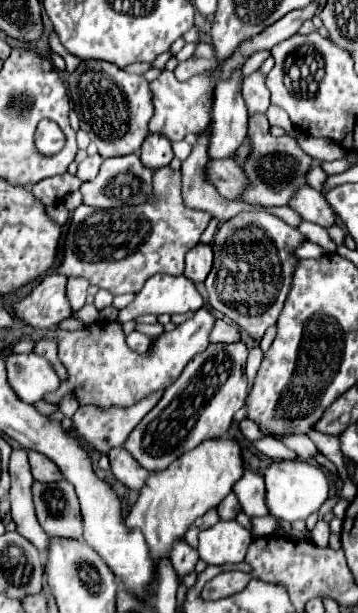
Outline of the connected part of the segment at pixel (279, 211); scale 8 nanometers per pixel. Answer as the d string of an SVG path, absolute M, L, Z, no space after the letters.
M209 128L197 134L197 142L193 144L189 158L187 158L187 160L183 162L183 166L181 166L181 172L183 172L183 198L185 198L185 204L187 204L189 208L205 210L205 212L209 212L211 216L219 218L221 222L227 222L229 218L233 218L233 216L239 214L239 212L265 210L265 212L269 212L269 214L281 218L283 222L287 222L287 224L291 224L291 226L299 226L299 224L301 224L301 218L297 218L297 214L293 214L293 212L289 210L289 206L277 206L277 208L269 208L269 206L251 206L251 204L247 204L247 202L235 204L235 202L229 202L229 200L221 198L221 194L217 192L217 188L215 188L211 182L207 182L207 164L209 164L209 160L211 160L207 148L209 148Z

